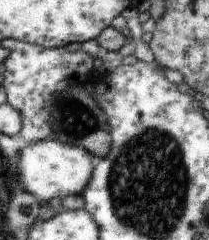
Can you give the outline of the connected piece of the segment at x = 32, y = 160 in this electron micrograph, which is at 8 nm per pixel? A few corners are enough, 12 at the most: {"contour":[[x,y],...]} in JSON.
{"contour":[[26,142],[19,179],[39,203],[81,195],[96,159],[82,147]]}

